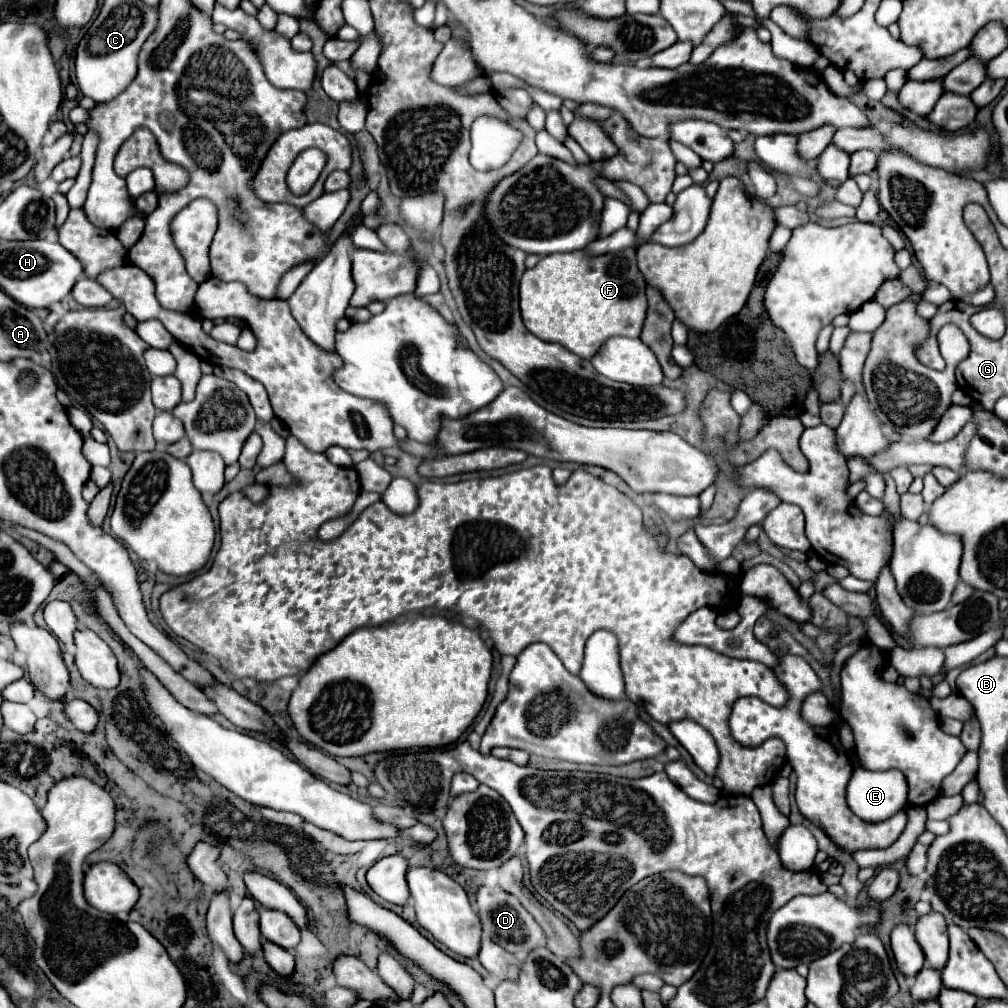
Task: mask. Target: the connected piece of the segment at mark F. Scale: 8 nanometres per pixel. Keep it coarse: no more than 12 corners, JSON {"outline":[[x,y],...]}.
{"outline":[[634,248],[550,254],[522,276],[522,320],[590,360],[640,336]]}

